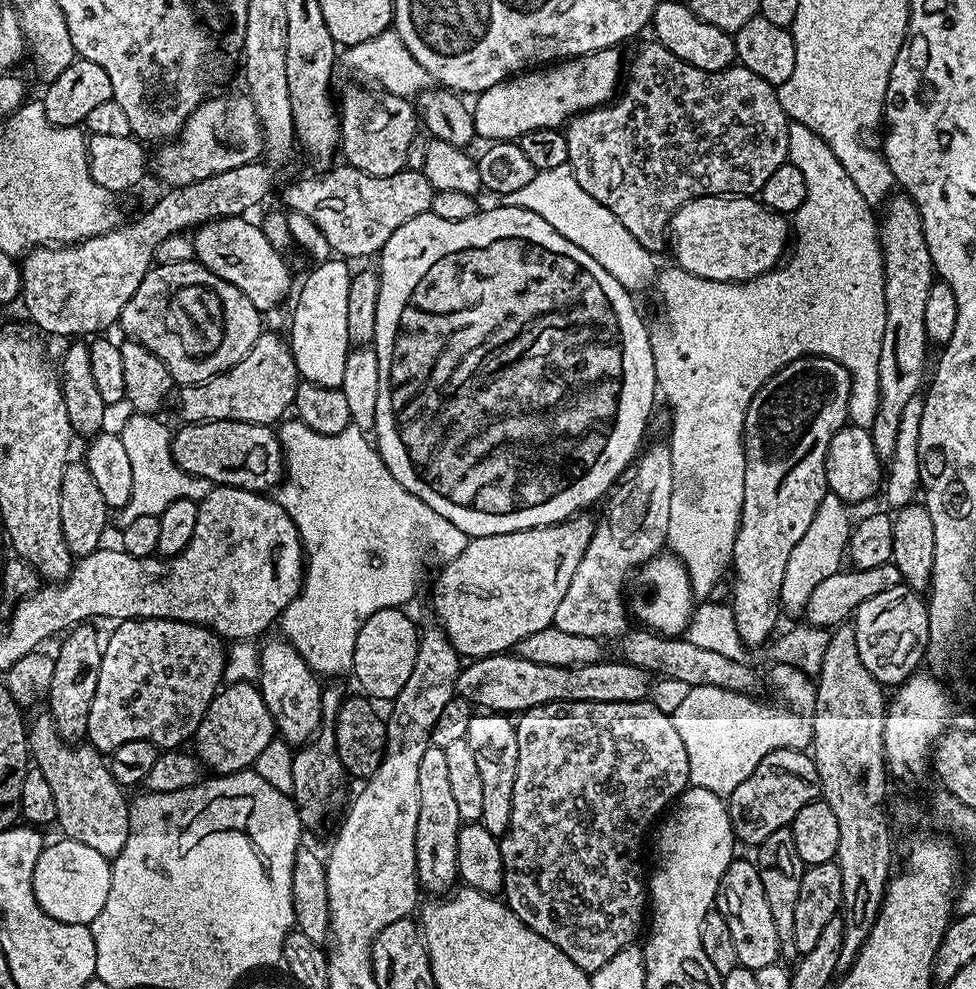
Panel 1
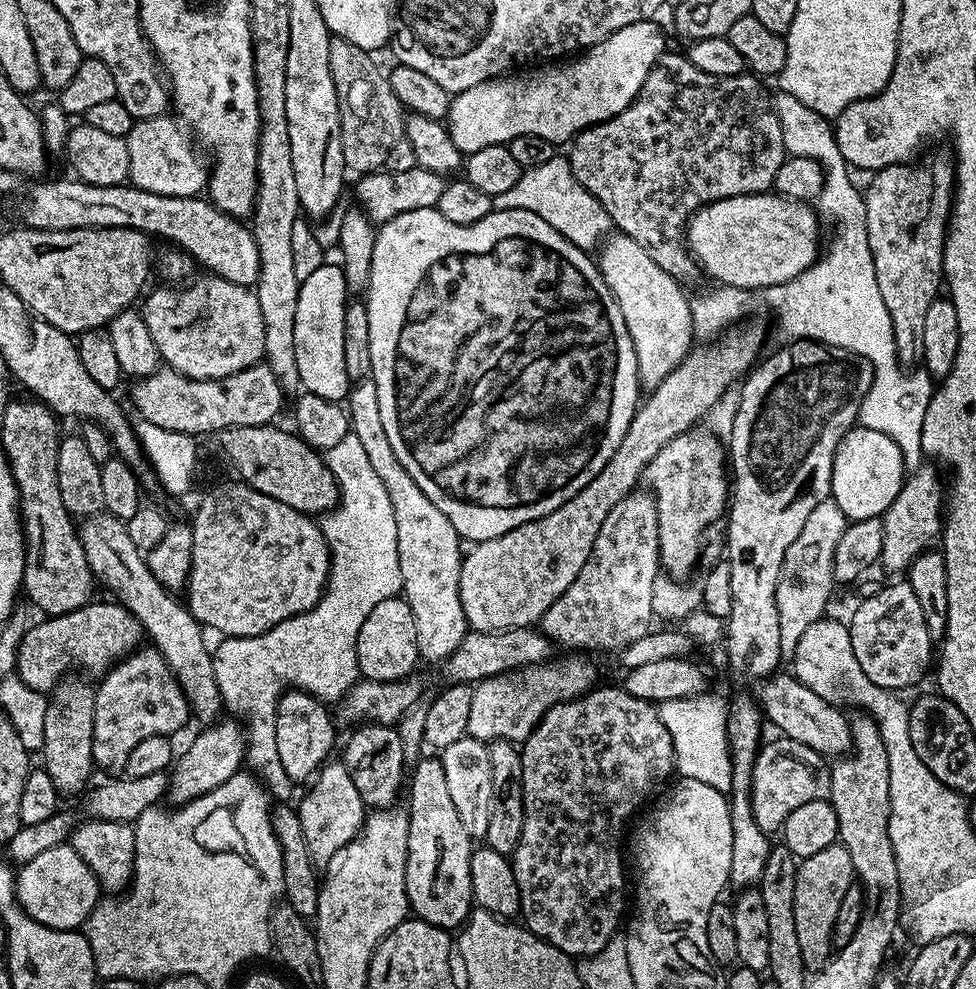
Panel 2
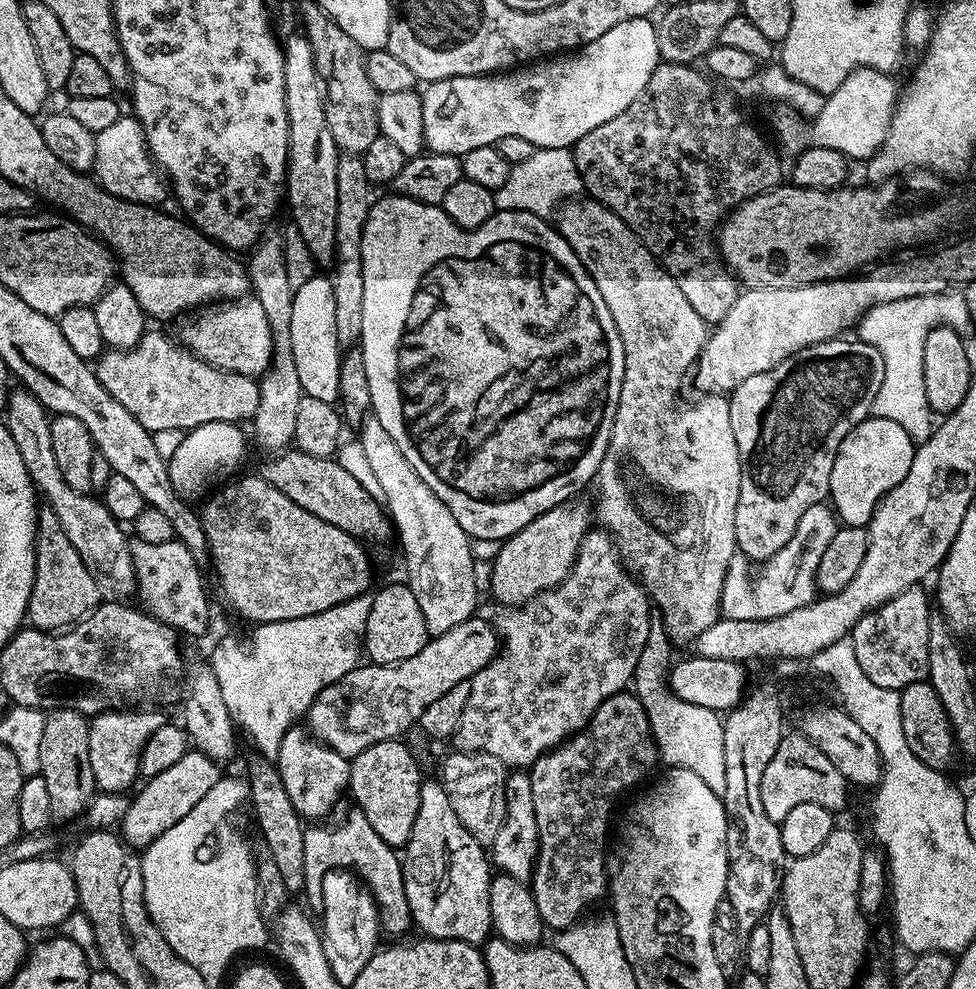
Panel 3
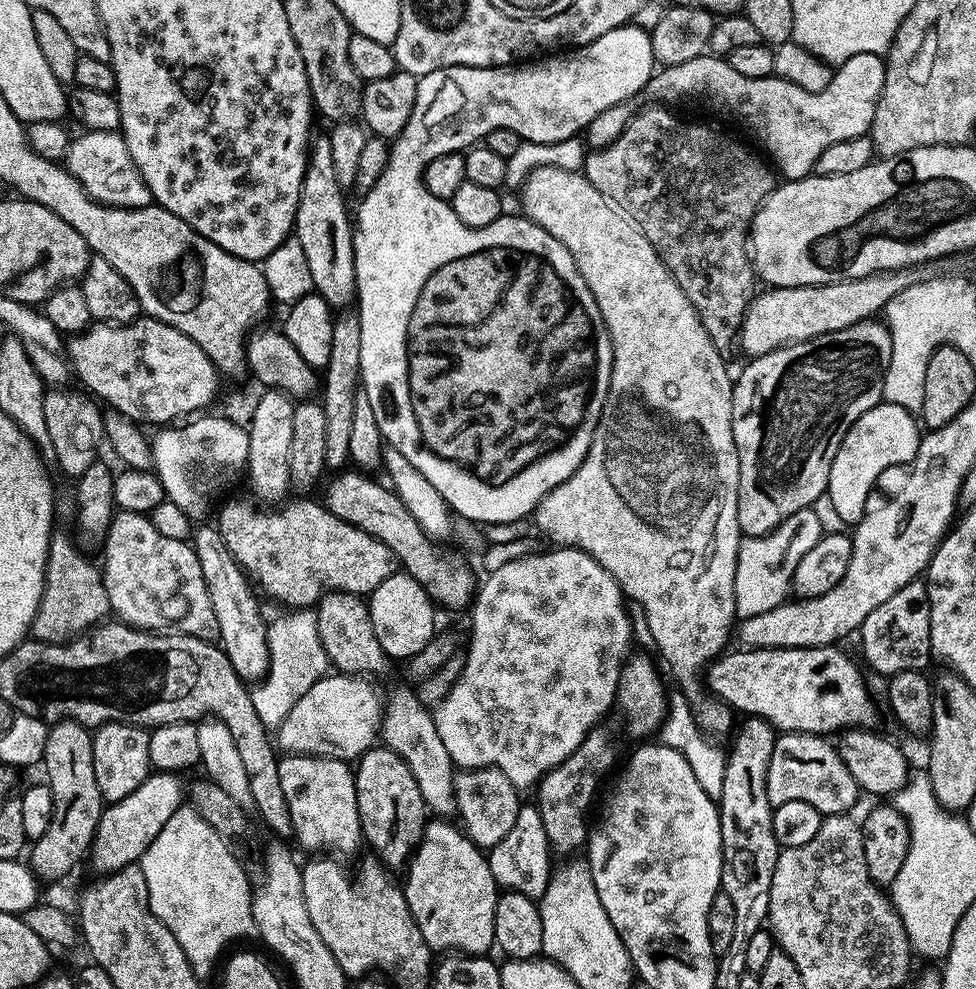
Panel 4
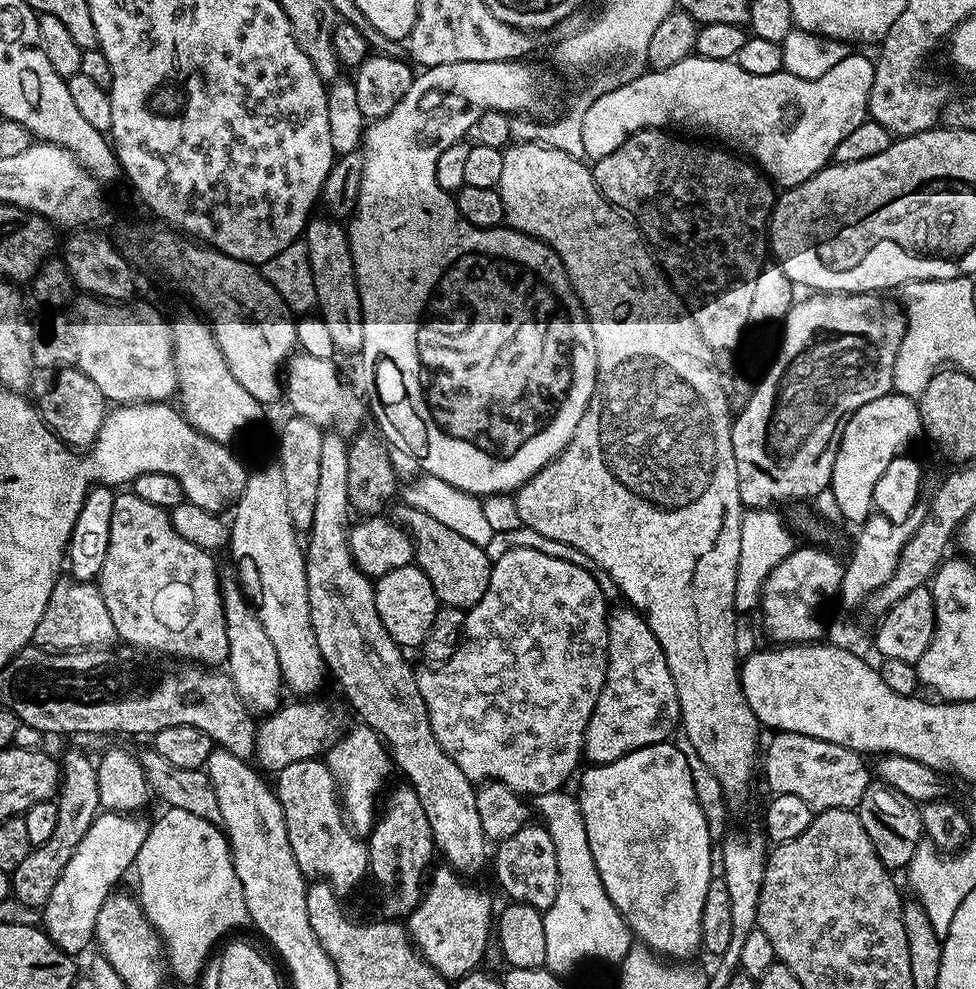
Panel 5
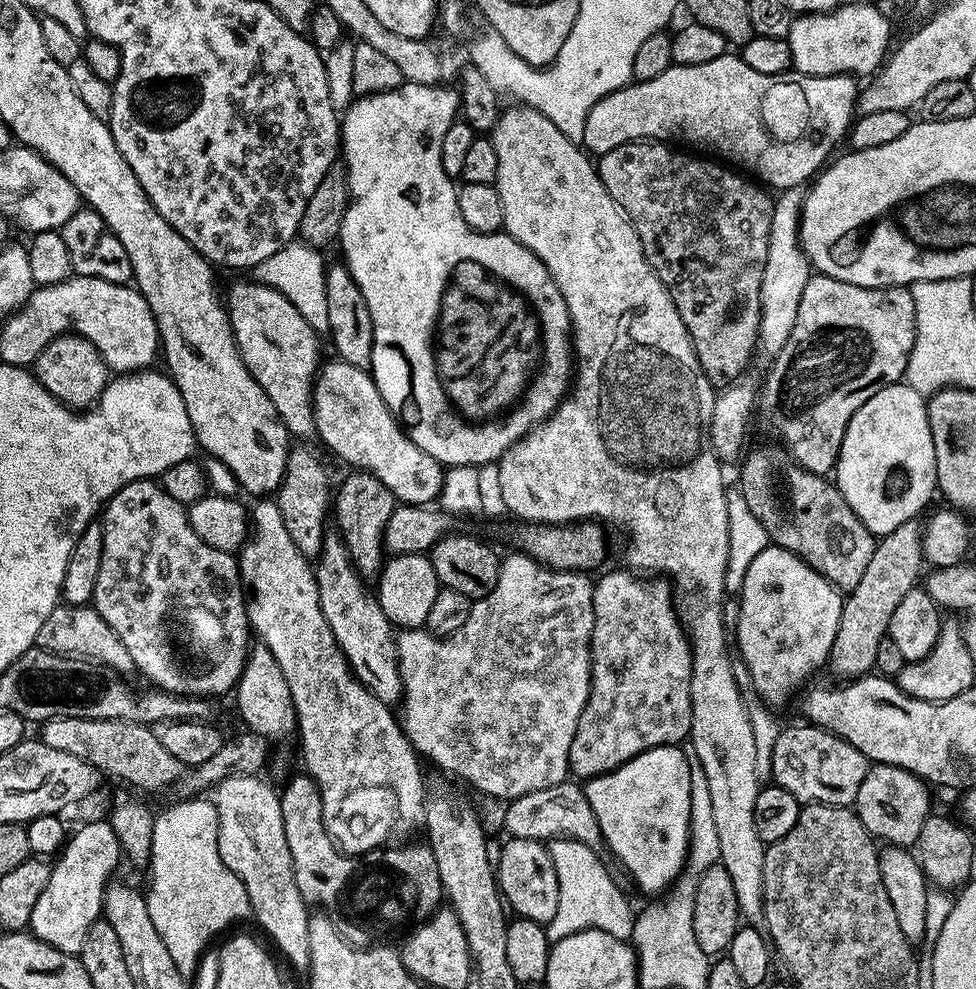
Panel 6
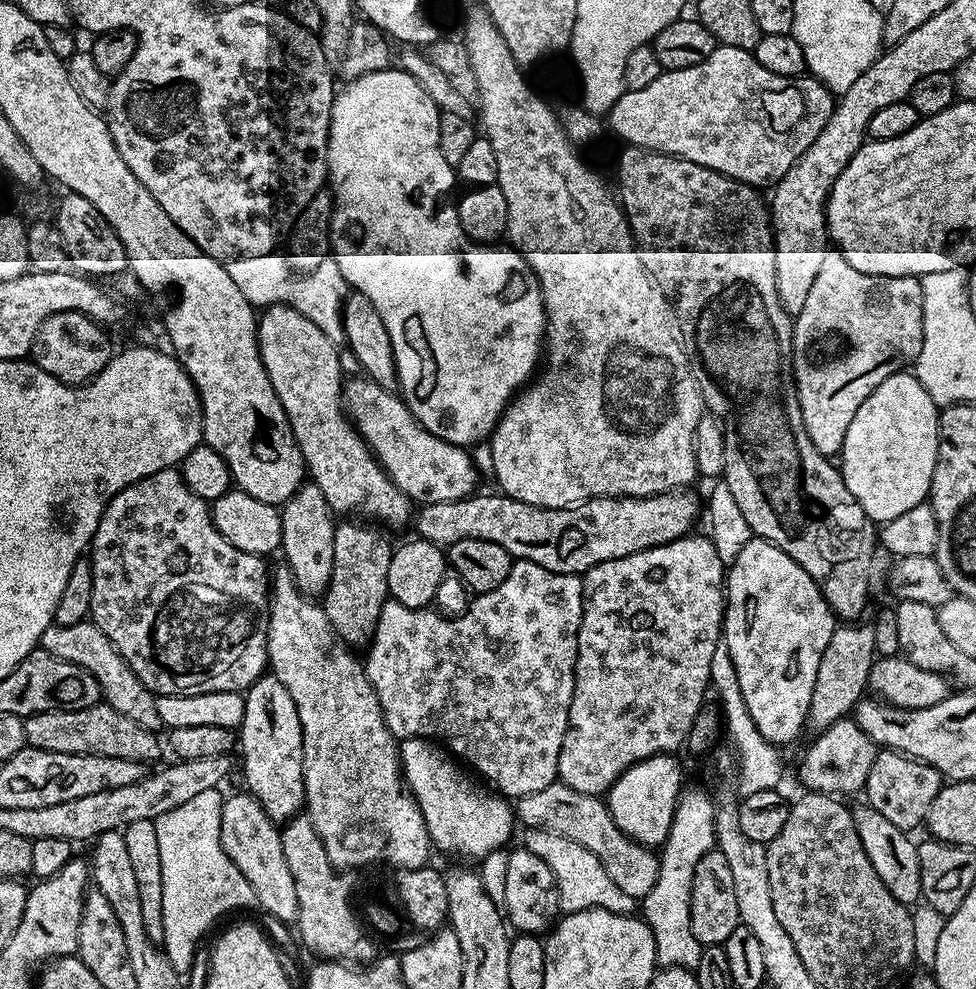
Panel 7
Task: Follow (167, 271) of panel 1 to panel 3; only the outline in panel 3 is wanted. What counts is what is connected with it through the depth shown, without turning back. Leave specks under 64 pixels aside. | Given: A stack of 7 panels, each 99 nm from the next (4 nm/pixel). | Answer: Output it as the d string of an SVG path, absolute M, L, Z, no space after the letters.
M251 294L219 306L205 306L193 311L184 322L180 328L180 336L178 335L179 343L193 352L199 360L227 372L237 372L253 378L263 376L272 364L270 322L266 322L262 302L258 302Z

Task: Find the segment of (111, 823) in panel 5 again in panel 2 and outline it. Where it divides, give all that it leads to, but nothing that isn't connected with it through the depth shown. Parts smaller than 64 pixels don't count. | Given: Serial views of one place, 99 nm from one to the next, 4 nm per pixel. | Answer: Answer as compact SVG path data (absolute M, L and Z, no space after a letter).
M224 718L200 731L204 732L198 733L192 745L175 757L168 777L166 800L169 805L188 804L202 794L210 794L210 790L218 790L218 786L234 778L245 763L246 732L239 719Z

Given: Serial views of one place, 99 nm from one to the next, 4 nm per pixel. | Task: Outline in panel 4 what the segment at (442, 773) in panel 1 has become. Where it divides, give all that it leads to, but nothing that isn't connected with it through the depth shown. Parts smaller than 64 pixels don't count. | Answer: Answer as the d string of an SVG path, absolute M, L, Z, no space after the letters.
M432 818L425 823L420 845L412 853L406 865L408 877L402 880L404 897L422 930L422 938L440 954L467 954L479 956L487 953L496 943L494 938L494 910L498 885L494 874L490 874L487 855L469 838L467 832L452 825L448 818Z

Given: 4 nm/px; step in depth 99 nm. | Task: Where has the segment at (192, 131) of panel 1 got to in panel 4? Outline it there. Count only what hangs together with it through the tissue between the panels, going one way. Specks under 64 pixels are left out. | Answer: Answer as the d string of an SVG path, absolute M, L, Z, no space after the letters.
M119 131L80 134L69 143L63 163L71 176L82 182L91 200L111 208L147 208L153 203L150 186L146 186L138 166L134 166L134 158L130 158L130 150L126 150L126 142Z

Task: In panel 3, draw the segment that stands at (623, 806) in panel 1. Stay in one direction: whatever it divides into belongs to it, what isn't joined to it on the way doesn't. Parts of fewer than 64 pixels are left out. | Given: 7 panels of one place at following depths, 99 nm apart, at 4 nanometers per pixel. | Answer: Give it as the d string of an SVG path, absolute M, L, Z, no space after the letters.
M628 690L606 698L600 706L593 710L592 717L588 720L587 728L569 736L568 739L561 742L557 748L551 748L549 752L543 752L541 756L533 762L528 772L528 777L530 778L530 786L534 789L534 818L538 818L538 852L536 854L536 865L532 871L530 887L534 894L534 903L538 906L538 914L542 914L542 922L549 929L559 930L568 927L569 924L577 923L577 921L585 915L584 907L586 907L591 900L605 899L606 889L608 887L608 872L604 869L604 861L606 859L606 849L610 844L610 824L608 828L608 819L612 816L612 807L615 806L616 799L618 799L623 792L630 791L635 784L641 783L640 785L643 785L645 781L649 779L648 771L650 771L655 764L658 764L658 749L652 737L648 715L640 699Z

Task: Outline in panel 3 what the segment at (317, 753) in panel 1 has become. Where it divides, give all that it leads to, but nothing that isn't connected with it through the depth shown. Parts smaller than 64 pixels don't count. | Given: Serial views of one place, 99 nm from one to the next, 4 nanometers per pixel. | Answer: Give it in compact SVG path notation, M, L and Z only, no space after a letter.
M349 807L350 810L337 824L316 822L305 827L304 848L306 870L304 871L303 899L308 899L307 907L319 910L322 906L322 878L335 868L351 870L360 877L365 888L376 899L376 908L380 911L380 927L385 933L404 932L413 927L410 906L406 902L404 889L404 865L397 849L392 848L366 822L366 814L358 807Z

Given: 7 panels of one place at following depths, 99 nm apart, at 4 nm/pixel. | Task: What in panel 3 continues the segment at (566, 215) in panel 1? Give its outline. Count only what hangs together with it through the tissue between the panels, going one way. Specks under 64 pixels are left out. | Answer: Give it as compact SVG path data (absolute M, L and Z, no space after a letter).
M537 148L530 158L526 158L526 162L512 165L506 186L495 192L496 206L500 210L528 212L534 218L548 218L569 198L579 197L583 192L584 183L580 181L578 166L569 149Z

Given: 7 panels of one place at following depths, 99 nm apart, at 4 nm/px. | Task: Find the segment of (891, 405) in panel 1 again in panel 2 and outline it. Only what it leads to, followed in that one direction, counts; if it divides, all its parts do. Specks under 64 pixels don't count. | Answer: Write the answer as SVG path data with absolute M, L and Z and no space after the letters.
M936 156L925 164L909 162L879 169L863 189L866 206L866 234L874 262L874 274L882 302L890 314L896 356L901 365L919 365L924 359L922 330L926 310L942 292L944 238L950 227L954 203L954 164Z

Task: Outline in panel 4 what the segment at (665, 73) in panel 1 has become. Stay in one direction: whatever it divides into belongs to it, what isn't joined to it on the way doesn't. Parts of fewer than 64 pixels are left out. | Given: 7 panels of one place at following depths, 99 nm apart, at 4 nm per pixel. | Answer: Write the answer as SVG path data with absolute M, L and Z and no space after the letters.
M656 102L649 103L647 106L649 108L644 108L641 112L639 110L633 111L627 126L622 130L622 134L618 134L618 138L614 138L614 142L610 142L604 148L591 149L585 155L582 171L584 177L590 182L590 186L594 186L594 190L598 190L598 194L605 196L614 207L622 209L636 223L638 230L646 238L646 242L650 242L650 246L654 246L658 258L666 266L666 270L670 270L674 282L678 282L682 294L686 294L686 298L690 298L690 306L694 306L706 334L710 334L716 349L724 354L727 353L727 348L731 344L733 347L734 341L739 337L740 324L744 321L744 315L750 306L752 297L758 292L758 287L756 288L758 277L755 268L752 267L750 255L750 229L756 212L763 206L764 199L773 190L772 176L774 177L774 172L767 163L764 165L746 145L739 144L736 140L727 140L722 133L715 132L714 129L707 128L704 124L687 124L686 121L679 120L672 113L671 107L661 106Z

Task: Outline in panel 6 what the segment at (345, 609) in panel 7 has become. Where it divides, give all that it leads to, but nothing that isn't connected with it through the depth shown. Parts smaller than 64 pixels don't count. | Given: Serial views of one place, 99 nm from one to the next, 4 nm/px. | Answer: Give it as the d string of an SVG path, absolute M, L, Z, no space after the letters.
M363 470L349 471L349 476L341 482L334 492L334 528L342 539L346 550L356 567L356 573L365 581L372 582L380 575L380 569L386 563L384 531L390 514L394 514L397 499L378 478Z

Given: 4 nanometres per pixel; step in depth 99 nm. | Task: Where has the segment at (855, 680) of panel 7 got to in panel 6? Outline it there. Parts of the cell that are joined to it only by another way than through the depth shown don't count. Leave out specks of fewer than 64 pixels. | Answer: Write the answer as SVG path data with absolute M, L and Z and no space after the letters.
M909 518L898 526L898 530L883 533L877 539L874 554L870 554L870 562L858 586L844 596L842 618L838 618L838 634L834 634L834 646L828 655L827 667L832 668L834 675L841 676L841 681L858 680L875 669L878 646L888 635L890 618L894 618L898 602L902 602L902 598L917 587L921 579L920 567L925 567L925 564L924 537L919 519Z

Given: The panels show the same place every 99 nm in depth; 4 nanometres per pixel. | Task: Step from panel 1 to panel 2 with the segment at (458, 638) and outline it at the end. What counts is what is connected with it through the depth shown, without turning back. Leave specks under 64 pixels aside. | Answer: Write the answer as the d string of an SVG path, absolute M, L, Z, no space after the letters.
M748 323L729 327L707 343L710 345L706 348L689 353L674 371L666 374L659 386L651 389L641 399L626 430L626 438L622 438L618 450L614 450L614 458L610 458L610 462L606 462L606 466L602 466L602 470L598 470L598 474L590 478L590 482L586 482L586 486L578 490L578 494L574 494L574 498L570 498L542 518L526 522L498 538L481 540L475 546L469 547L472 548L469 552L467 549L466 555L460 561L460 597L469 629L478 632L506 632L510 628L530 628L539 625L546 610L550 610L552 603L566 591L570 582L578 578L578 570L586 566L586 558L590 558L594 538L598 538L598 530L602 530L606 514L610 514L610 510L614 510L614 506L618 506L618 502L622 502L622 498L629 496L641 483L646 466L654 460L658 450L662 450L662 446L666 446L674 438L678 438L678 434L693 431L699 425L696 423L707 417L710 409L733 385L743 381L752 371L761 355L760 347L764 344L764 332L758 325Z

